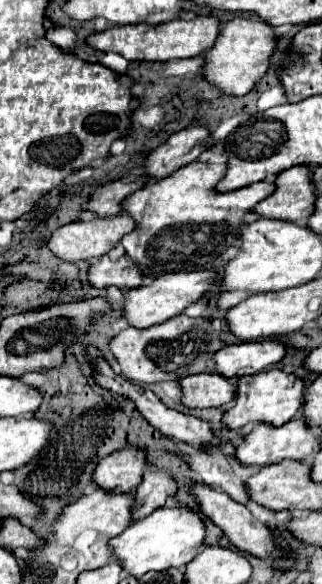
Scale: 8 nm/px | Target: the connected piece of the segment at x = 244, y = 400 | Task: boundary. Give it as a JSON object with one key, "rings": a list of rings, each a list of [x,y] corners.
{"rings":[[[266,370],[252,376],[242,376],[238,380],[236,404],[224,414],[224,424],[228,428],[242,428],[248,422],[270,422],[282,426],[290,422],[304,406],[306,382],[296,374],[286,374],[282,370]]]}

